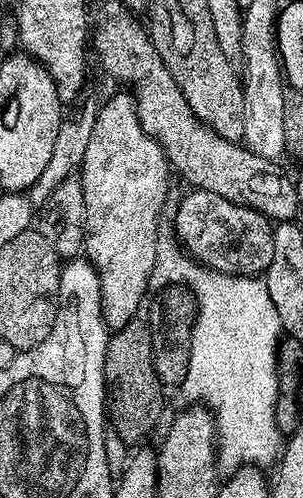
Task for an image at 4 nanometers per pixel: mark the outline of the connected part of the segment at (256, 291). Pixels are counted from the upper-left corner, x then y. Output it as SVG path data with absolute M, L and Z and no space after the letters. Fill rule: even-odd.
M163 235L157 243L151 289L162 291L169 285L186 287L197 306L189 351L189 371L183 380L181 392L191 403L206 407L214 420L218 468L234 471L244 465L274 466L285 444L284 434L279 432L279 425L275 422L275 405L279 401L279 343L285 330L277 315L277 307L273 307L266 280L259 275L231 276L218 273L184 255L174 236Z

